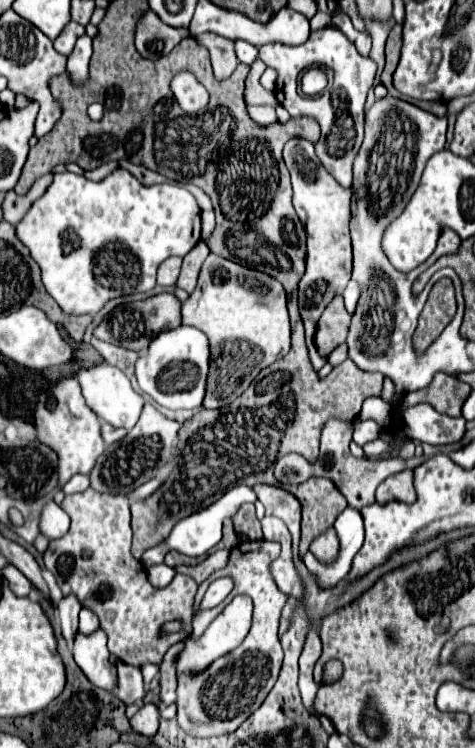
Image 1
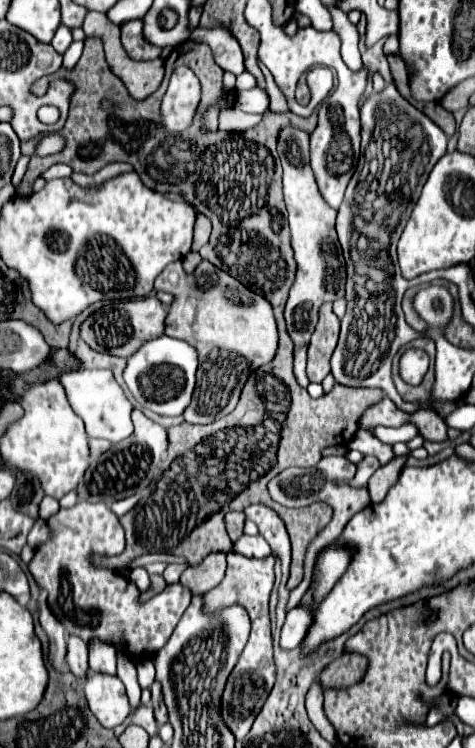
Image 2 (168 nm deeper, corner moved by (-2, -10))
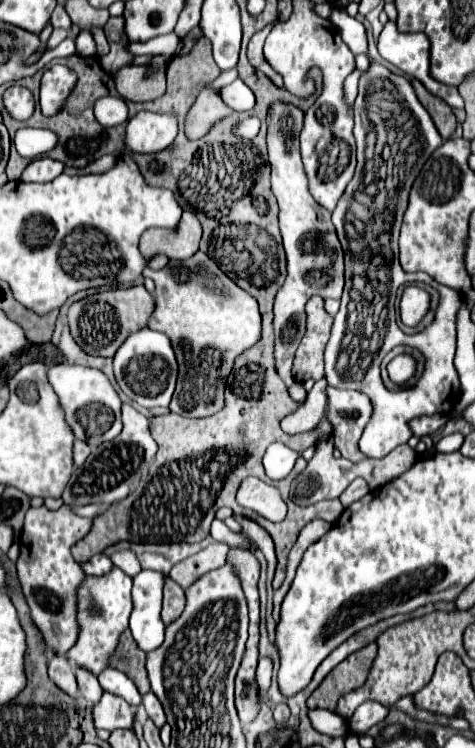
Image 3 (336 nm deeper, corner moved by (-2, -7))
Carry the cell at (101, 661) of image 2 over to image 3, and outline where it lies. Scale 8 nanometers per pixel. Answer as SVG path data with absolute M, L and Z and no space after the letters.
M106 668L106 670L100 672L98 680L100 680L100 686L102 686L104 690L122 696L128 704L132 704L132 706L140 706L140 704L142 704L140 692L136 690L134 682L130 682L124 672L120 672L120 670L116 670L116 668Z

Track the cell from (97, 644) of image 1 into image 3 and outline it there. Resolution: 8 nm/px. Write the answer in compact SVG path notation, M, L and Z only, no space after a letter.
M104 692L102 698L92 708L92 718L96 728L106 728L112 732L116 728L132 728L134 712L136 708L122 700L122 696Z

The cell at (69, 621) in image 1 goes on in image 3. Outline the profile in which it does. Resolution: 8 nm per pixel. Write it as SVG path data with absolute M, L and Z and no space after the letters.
M76 666L76 680L78 680L78 688L80 688L80 694L90 702L90 704L96 704L102 696L102 688L98 684L98 678L86 670L84 666Z

